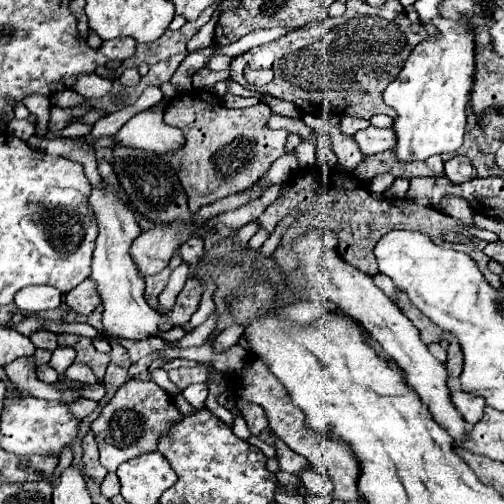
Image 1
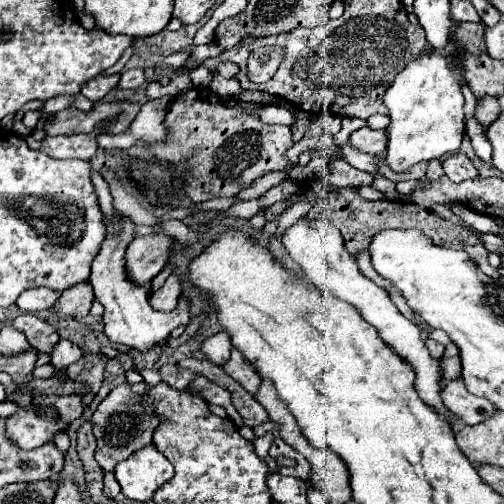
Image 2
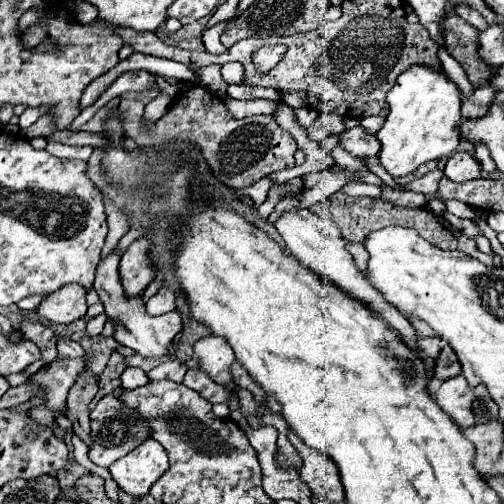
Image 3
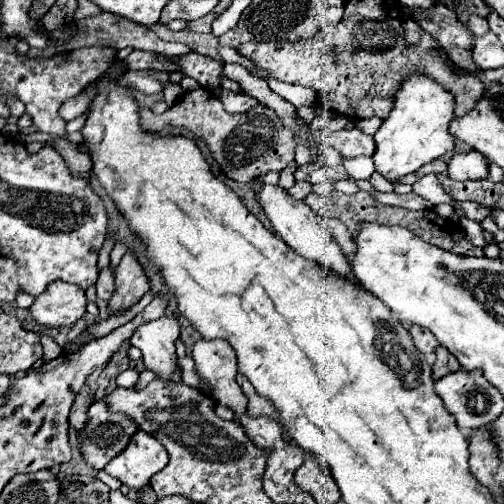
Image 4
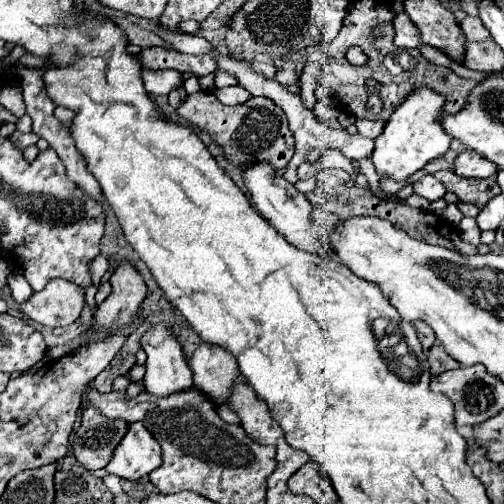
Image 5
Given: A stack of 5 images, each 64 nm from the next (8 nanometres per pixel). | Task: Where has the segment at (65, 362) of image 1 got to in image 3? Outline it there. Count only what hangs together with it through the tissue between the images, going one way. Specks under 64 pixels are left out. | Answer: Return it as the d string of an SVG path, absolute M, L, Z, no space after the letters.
M62 339L57 342L58 358L73 359L85 356L81 345L71 339Z

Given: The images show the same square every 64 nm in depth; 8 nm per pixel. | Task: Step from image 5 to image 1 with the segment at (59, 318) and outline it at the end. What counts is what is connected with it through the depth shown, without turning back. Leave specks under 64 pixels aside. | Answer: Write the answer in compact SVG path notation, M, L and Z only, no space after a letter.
M92 278L84 280L66 294L66 306L78 314L90 314L96 310L96 306L100 306L100 296L96 296L96 284L92 284Z

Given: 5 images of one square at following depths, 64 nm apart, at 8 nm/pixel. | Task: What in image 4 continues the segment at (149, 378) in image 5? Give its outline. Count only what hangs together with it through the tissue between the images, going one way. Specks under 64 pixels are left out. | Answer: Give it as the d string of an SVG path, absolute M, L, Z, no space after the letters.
M162 316L152 322L140 324L128 342L142 352L148 370L154 370L160 380L170 380L176 368L174 342L180 336L180 324L172 316Z

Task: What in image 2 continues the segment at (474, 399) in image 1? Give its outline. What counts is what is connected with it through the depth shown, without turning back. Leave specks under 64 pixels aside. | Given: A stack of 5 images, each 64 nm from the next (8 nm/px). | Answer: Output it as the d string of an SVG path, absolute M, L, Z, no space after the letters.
M460 378L448 382L448 384L442 388L442 400L444 400L446 408L448 408L450 412L454 412L454 414L456 414L464 424L468 424L468 426L480 424L482 420L490 418L490 416L494 414L494 410L496 410L496 408L492 406L492 402L470 394L470 392L464 388L464 382L462 382Z

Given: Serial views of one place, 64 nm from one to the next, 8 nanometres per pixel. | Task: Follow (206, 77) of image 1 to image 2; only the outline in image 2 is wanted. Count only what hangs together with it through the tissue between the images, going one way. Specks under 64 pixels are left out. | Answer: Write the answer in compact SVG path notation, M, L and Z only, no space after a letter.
M200 66L200 68L196 68L196 70L190 72L190 78L192 78L194 86L208 88L210 82L212 82L212 78L214 78L214 70L210 70L210 68L206 68L206 66Z

